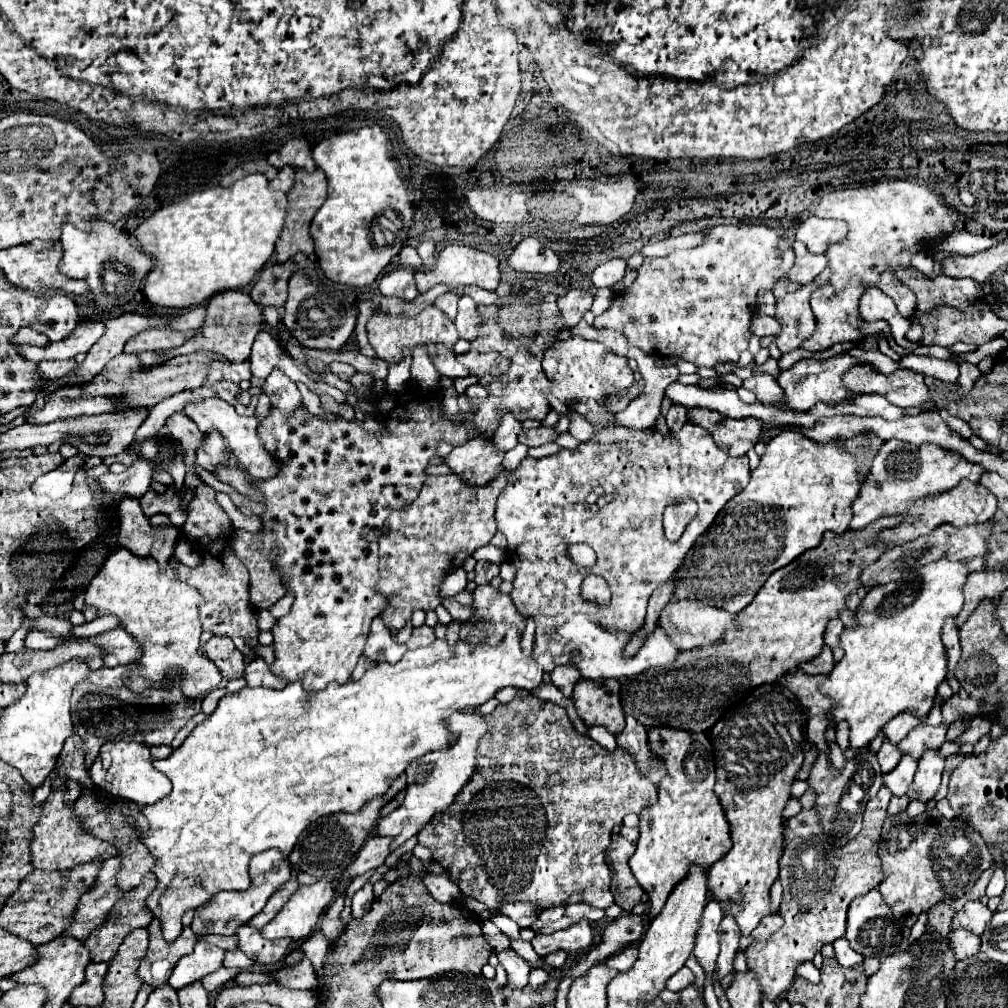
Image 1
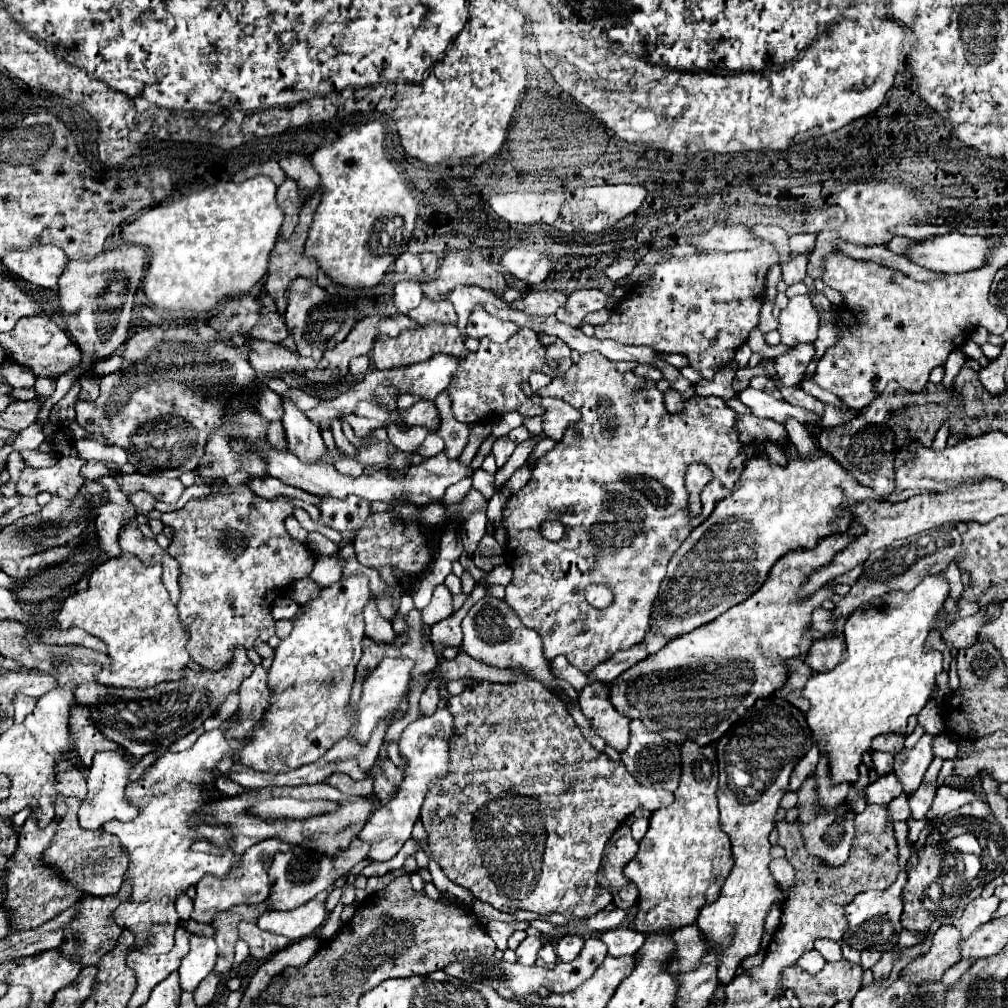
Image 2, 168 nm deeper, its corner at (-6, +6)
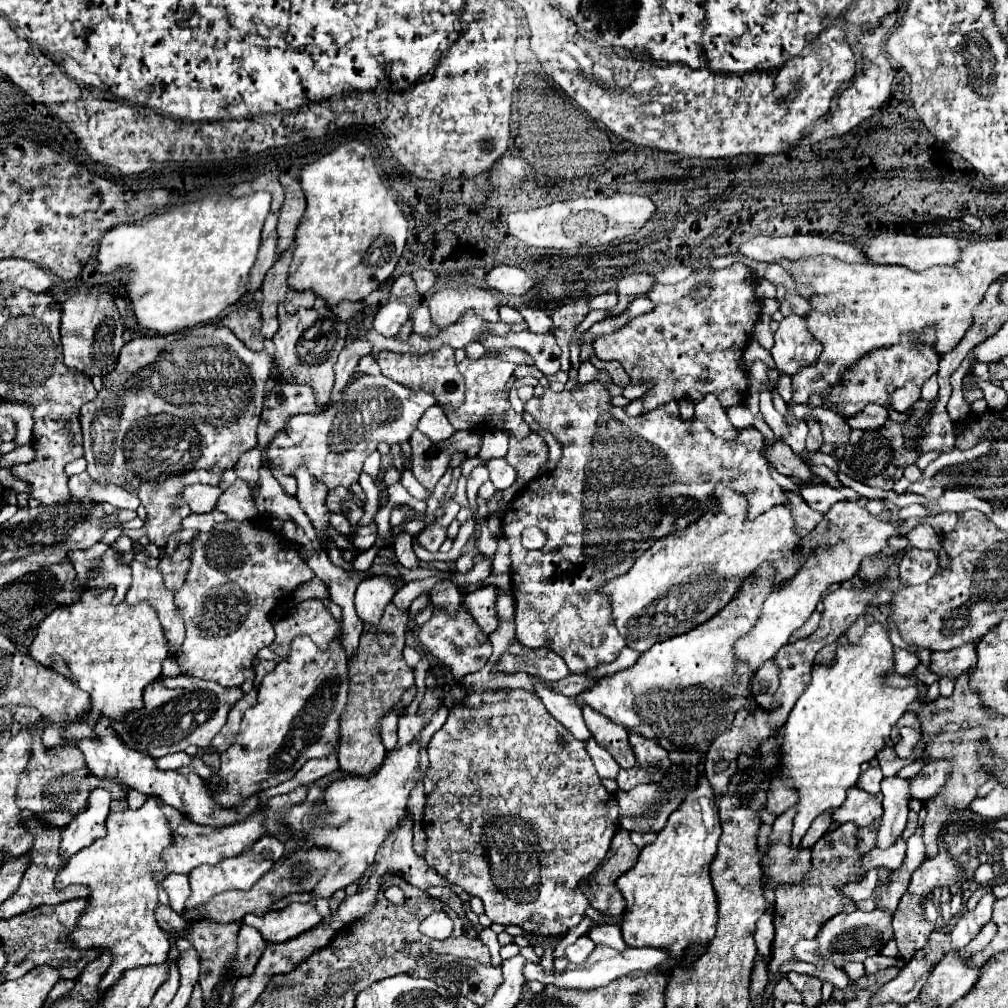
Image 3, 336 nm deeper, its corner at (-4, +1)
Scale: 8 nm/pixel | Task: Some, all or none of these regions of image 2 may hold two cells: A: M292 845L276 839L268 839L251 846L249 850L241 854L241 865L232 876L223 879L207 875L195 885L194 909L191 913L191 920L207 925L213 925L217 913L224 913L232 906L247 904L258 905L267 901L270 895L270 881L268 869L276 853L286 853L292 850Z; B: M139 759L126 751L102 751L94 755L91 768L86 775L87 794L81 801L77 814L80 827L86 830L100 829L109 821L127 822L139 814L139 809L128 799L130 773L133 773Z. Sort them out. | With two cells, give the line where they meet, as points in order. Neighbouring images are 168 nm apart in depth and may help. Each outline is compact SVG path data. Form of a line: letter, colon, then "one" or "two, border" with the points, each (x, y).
A: one
B: one

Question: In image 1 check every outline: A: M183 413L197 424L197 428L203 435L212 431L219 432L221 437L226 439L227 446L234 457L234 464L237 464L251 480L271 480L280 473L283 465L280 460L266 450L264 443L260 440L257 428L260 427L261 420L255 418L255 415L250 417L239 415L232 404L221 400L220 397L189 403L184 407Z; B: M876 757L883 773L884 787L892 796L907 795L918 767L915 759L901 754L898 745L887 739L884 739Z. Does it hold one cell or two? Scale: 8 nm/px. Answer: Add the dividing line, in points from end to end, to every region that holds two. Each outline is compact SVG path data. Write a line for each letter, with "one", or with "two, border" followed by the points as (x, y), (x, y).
A: one
B: two, border (903, 755), (890, 771), (883, 774)

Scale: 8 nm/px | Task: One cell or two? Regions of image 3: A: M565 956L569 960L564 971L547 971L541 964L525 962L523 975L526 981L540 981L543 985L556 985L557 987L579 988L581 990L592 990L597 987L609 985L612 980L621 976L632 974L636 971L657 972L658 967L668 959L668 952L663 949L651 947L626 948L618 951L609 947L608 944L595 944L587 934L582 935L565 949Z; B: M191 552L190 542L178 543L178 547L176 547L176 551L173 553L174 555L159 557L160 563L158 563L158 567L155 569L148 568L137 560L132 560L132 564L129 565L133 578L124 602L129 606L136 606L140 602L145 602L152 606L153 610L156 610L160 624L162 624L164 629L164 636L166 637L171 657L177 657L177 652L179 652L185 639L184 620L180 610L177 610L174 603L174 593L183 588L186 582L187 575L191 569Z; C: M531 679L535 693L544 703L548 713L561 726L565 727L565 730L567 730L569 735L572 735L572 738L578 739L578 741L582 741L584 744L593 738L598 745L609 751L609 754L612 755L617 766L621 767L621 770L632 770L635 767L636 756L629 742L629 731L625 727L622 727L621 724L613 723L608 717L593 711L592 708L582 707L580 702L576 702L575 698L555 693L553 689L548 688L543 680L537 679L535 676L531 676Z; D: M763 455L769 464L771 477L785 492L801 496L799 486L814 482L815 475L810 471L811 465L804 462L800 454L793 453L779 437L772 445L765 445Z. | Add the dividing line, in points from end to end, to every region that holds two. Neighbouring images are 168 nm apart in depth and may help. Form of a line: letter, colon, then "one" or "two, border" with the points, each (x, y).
A: two, border (595, 944), (583, 962), (569, 962)
B: two, border (157, 568), (161, 574), (163, 584), (173, 593)
C: two, border (582, 707), (582, 718), (592, 737)
D: two, border (769, 466), (772, 465), (781, 474), (791, 476), (800, 484)

